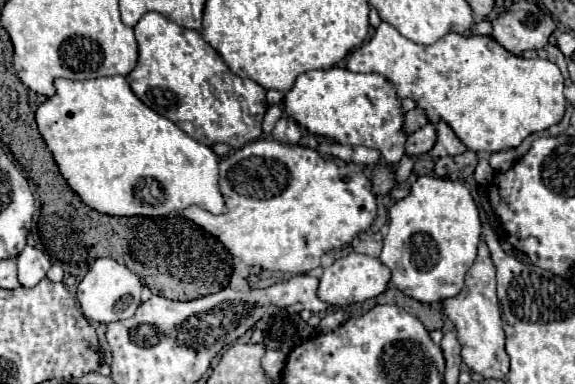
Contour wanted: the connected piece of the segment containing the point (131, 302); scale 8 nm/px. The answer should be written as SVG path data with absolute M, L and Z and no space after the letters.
M103 257L103 259L97 259L89 267L89 273L81 279L77 287L77 299L87 321L113 323L113 321L127 319L135 313L135 309L141 303L141 289L143 289L143 283L135 273L131 273L125 265L119 265L115 259Z

